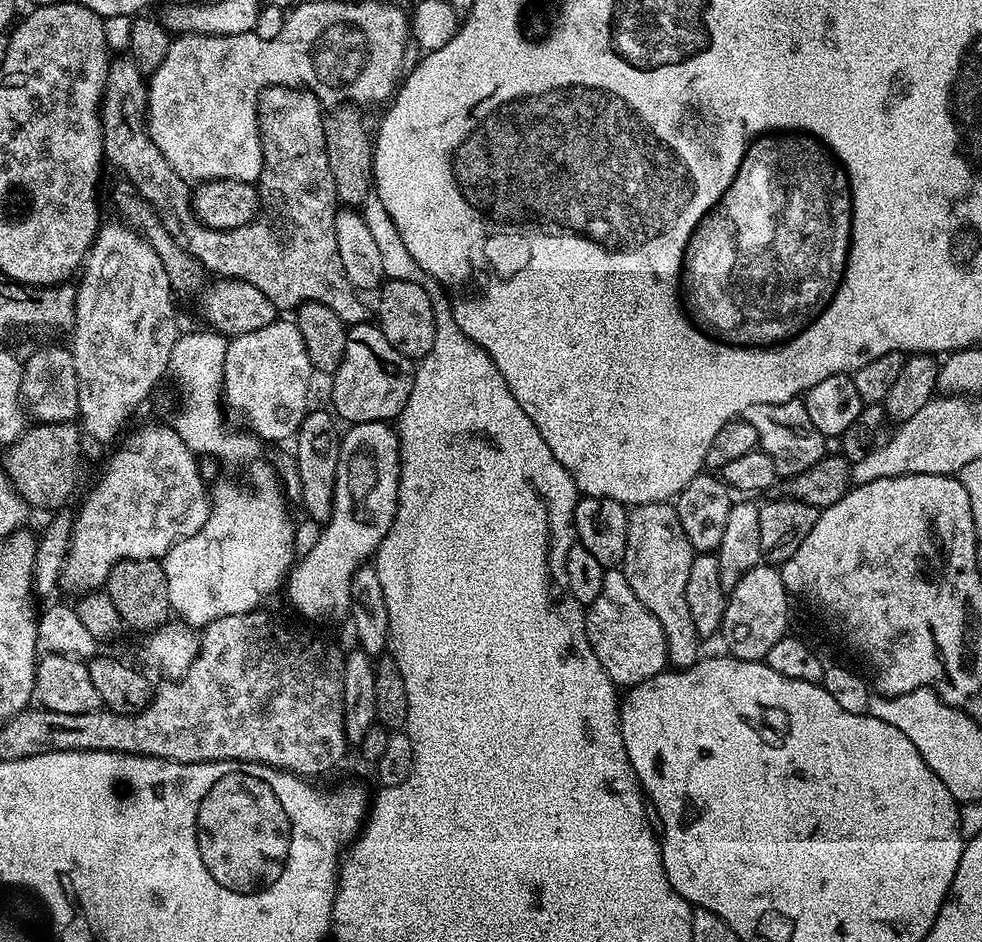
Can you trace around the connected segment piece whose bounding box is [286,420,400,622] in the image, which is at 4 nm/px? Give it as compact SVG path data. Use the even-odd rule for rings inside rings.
M362 422L353 424L343 433L338 454L338 470L332 491L332 513L320 529L318 546L310 554L293 563L287 577L288 600L308 620L336 620L340 622L350 612L350 582L359 568L365 567L376 555L376 548L390 530L396 513L396 499L400 489L400 440L391 423Z

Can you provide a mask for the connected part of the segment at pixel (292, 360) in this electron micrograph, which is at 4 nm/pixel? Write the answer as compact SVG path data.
M278 318L270 326L229 341L223 358L222 400L225 407L236 412L244 420L243 425L261 441L289 441L308 411L311 376L314 376L314 369L301 331L293 319Z

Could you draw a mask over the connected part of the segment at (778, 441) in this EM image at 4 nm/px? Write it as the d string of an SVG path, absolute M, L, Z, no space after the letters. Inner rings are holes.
M803 399L787 400L781 404L746 406L742 419L754 426L754 430L758 432L759 451L770 454L781 477L797 476L810 470L810 466L814 466L814 462L818 462L826 454L826 438L816 429L814 422L810 422L810 414L806 414Z

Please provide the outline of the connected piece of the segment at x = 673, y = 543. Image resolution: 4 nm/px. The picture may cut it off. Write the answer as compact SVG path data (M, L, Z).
M675 503L638 504L629 511L622 570L638 602L658 618L666 638L669 665L676 670L694 666L702 656L702 637L694 630L694 621L686 606L686 581L693 555L690 538L686 538L682 522L678 522Z

